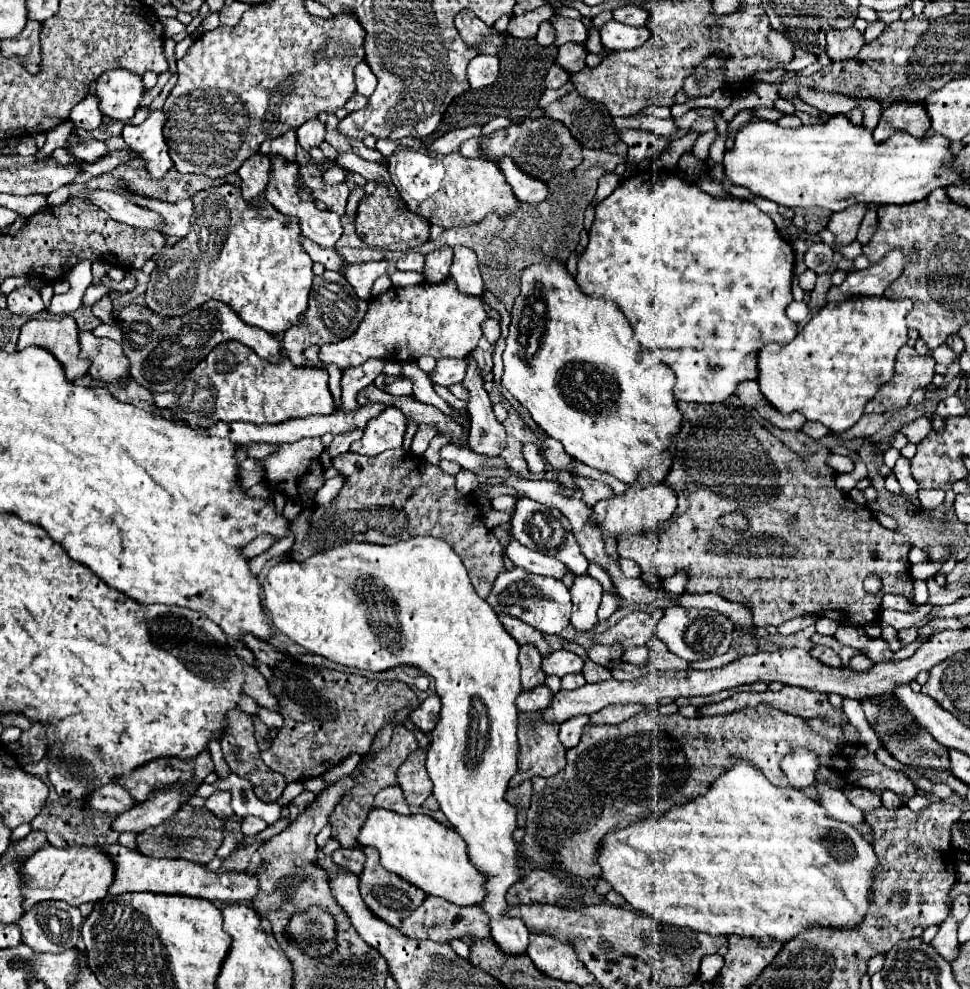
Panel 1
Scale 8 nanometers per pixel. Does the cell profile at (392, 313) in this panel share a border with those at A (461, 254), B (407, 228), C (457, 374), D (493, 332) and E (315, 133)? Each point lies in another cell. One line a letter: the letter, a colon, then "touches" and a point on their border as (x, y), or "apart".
A: touches (460, 290)
B: apart
C: touches (453, 356)
D: touches (482, 325)
E: apart

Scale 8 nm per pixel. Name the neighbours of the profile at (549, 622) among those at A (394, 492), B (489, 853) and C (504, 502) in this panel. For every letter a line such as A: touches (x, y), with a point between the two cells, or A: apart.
A: touches (494, 581)
B: touches (490, 605)
C: apart

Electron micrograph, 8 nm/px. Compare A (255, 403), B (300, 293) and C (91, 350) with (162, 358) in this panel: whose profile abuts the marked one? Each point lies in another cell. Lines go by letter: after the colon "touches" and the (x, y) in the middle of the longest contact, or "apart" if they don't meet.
A: touches (215, 347)
B: touches (205, 302)
C: touches (126, 357)

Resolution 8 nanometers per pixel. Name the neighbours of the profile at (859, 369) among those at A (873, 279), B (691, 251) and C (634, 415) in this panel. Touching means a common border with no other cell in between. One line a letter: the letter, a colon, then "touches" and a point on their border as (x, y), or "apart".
A: touches (854, 294)
B: touches (772, 342)
C: apart

